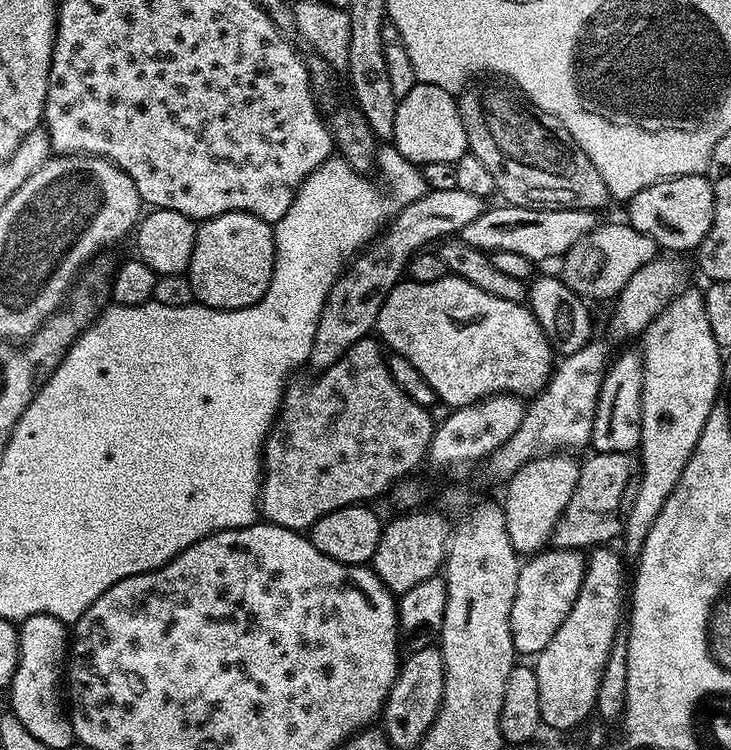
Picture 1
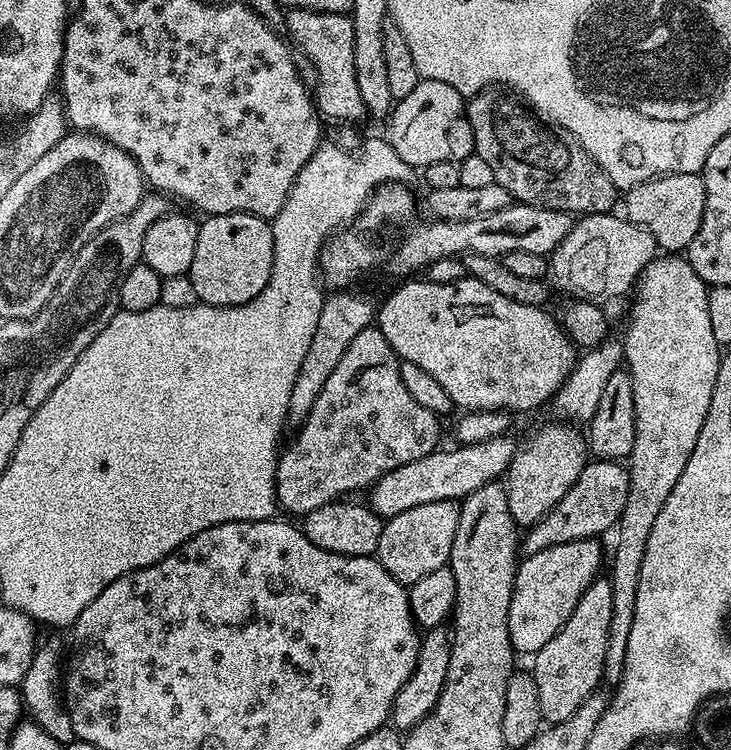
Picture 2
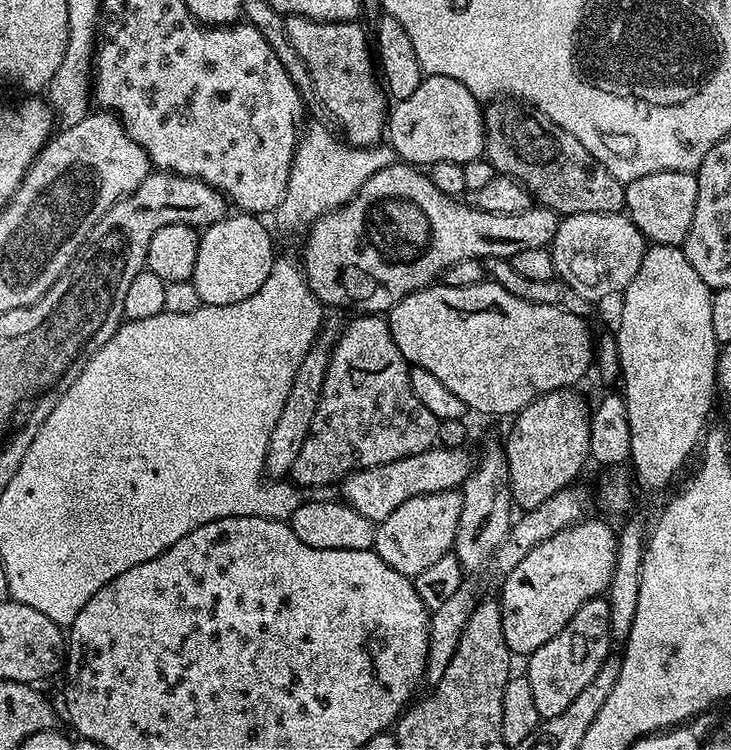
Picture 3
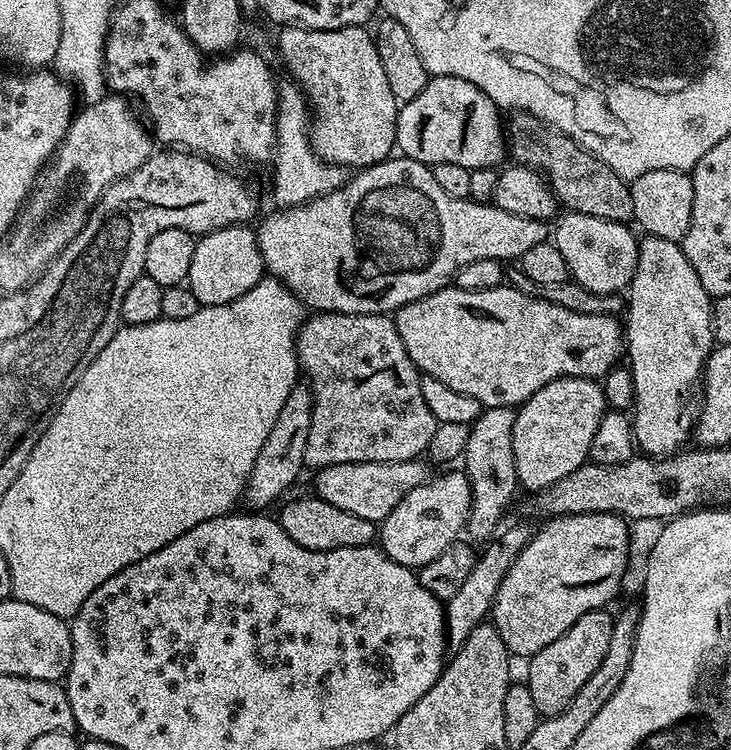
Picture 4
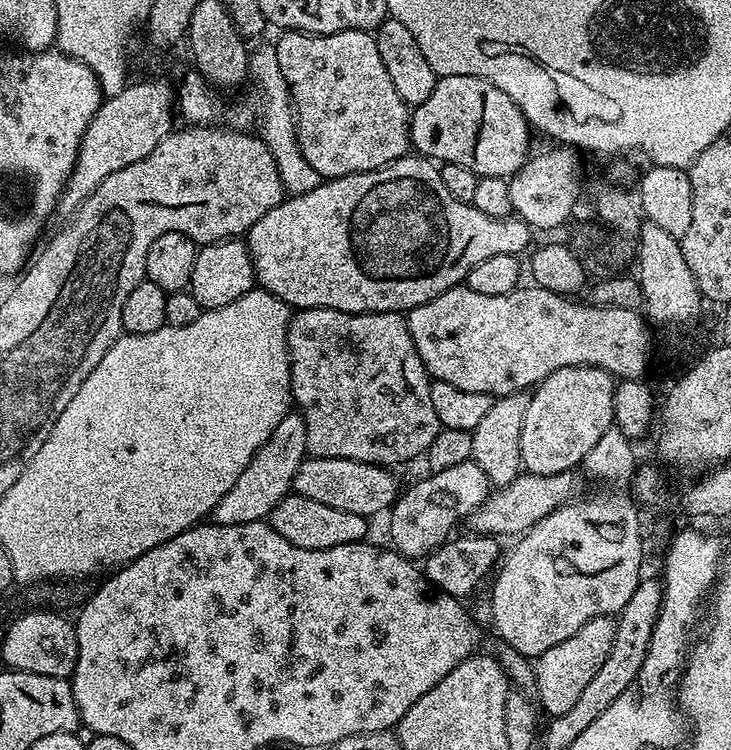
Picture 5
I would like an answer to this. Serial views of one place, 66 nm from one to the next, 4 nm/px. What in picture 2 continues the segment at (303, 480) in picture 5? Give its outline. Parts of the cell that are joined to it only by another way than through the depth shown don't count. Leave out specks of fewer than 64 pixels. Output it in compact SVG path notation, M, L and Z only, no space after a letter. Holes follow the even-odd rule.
M505 434L481 444L460 444L449 452L437 450L426 454L426 458L418 458L418 462L406 462L406 466L398 466L398 470L382 474L370 489L372 511L381 518L387 518L430 502L463 501L465 496L478 490L478 486L499 481L507 473L518 447L517 441L510 437Z

